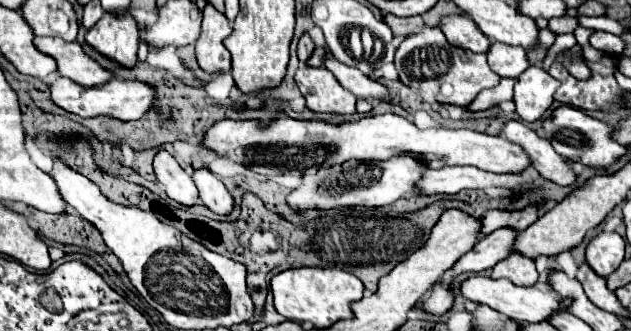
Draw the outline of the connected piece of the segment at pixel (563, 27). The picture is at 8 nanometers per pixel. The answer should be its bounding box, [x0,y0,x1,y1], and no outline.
[548,16,579,35]

